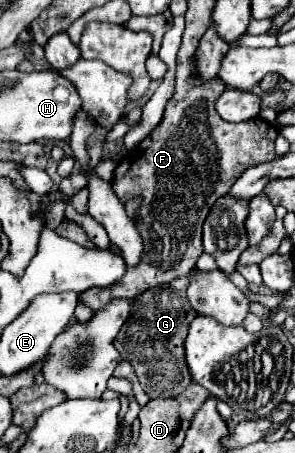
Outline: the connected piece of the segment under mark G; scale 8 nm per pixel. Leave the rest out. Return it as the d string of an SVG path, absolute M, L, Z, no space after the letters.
M193 269L185 277L173 279L169 285L157 285L157 289L147 289L145 293L137 295L133 299L133 313L129 315L129 321L125 321L113 341L121 357L133 365L143 391L151 399L181 395L191 381L185 363L183 341L187 337L189 323L197 317L185 295L193 273L199 273L199 269Z

